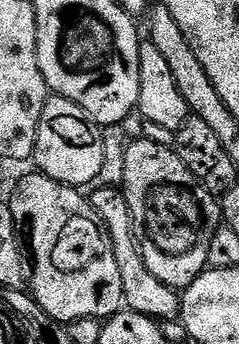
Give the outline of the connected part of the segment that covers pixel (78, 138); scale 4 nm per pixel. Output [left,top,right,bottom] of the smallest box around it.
[32,95,104,189]

